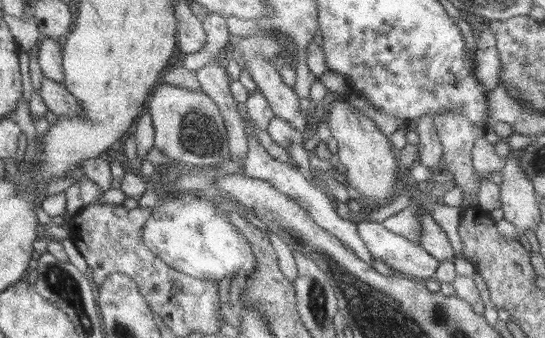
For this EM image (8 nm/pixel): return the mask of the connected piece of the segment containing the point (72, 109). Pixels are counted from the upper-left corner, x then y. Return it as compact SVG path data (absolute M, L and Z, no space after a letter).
M44 77L39 95L49 109L50 116L76 117L81 113L81 103L66 86L57 81Z

